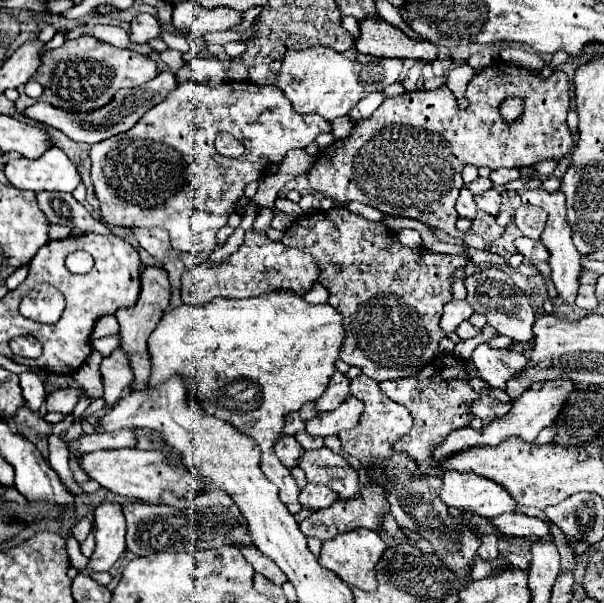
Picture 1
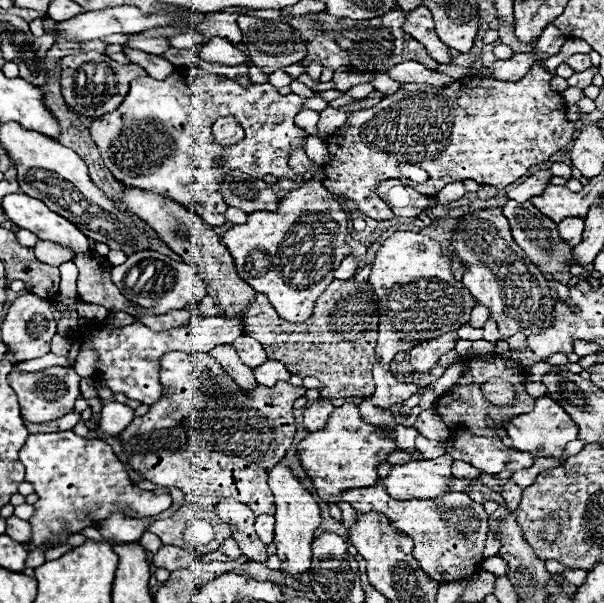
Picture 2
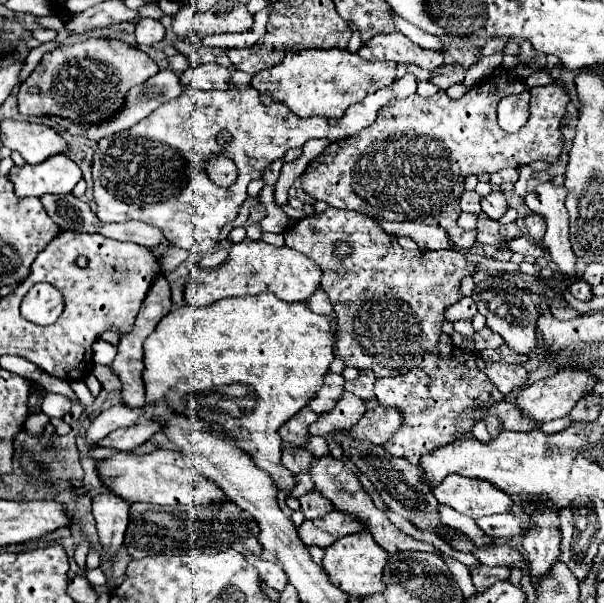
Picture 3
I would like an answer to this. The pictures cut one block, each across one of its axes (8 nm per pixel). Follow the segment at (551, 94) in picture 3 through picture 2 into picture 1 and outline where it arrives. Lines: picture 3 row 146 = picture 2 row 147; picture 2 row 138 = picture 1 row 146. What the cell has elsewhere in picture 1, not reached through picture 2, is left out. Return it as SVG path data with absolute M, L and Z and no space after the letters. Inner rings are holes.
M500 62L492 78L488 78L488 68L478 72L470 80L464 98L468 100L466 110L458 108L458 102L448 86L430 92L410 92L386 98L370 122L362 122L362 126L356 126L348 138L334 140L318 154L308 172L310 188L324 194L338 206L348 206L350 202L358 200L386 216L414 218L426 226L444 230L452 238L464 240L466 234L456 228L458 214L454 206L462 190L462 168L466 164L474 164L476 168L486 166L490 170L528 168L540 160L558 162L574 146L574 138L566 126L566 114L570 108L570 84L564 72L554 72L548 80L542 80L536 72ZM510 96L524 98L524 114L518 122L504 124L500 118L500 102Z

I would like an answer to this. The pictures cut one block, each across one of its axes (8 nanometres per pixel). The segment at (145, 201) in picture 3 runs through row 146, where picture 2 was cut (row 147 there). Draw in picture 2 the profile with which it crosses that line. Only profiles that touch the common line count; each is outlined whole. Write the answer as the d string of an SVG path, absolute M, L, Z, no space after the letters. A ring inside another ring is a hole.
M178 68L166 80L154 80L150 76L132 80L124 102L92 122L90 134L104 166L118 182L162 194L196 212L206 224L222 226L228 222L224 216L228 204L220 193L220 183L208 183L206 178L212 160L224 154L232 170L240 170L252 178L276 174L278 178L286 176L300 182L302 176L292 174L288 166L288 154L294 148L302 148L306 140L300 128L294 126L294 116L300 112L302 102L304 98L296 94L278 94L278 88L272 84L242 88L234 80L206 74L200 68ZM222 116L234 116L238 120L246 132L242 142L220 146L214 140L210 128Z

